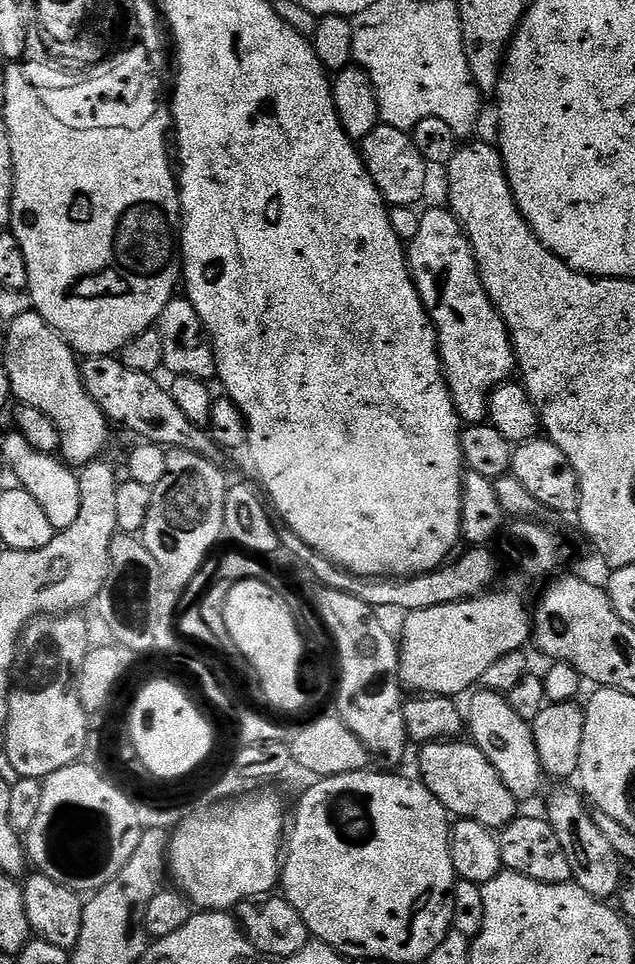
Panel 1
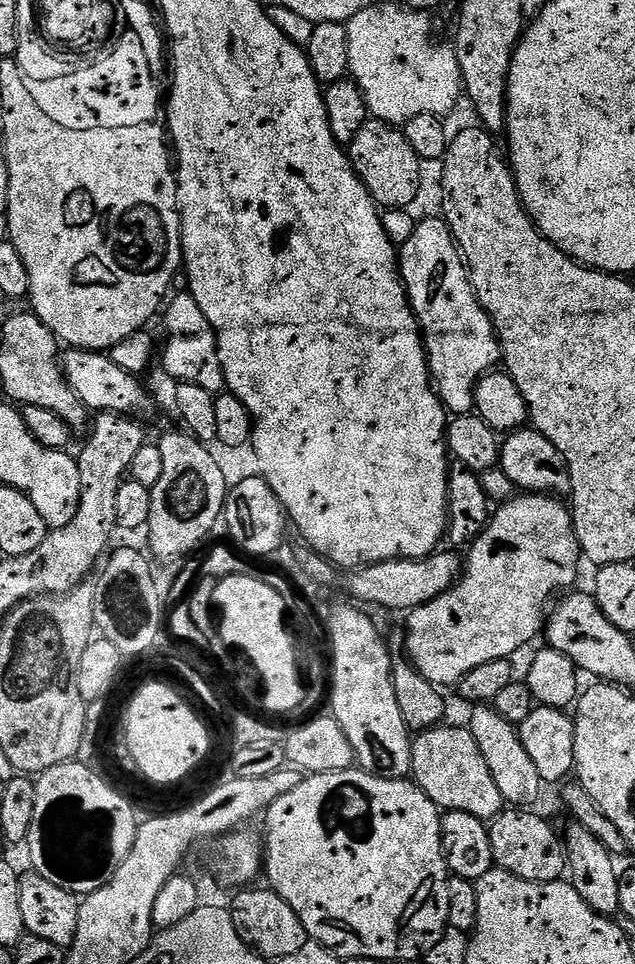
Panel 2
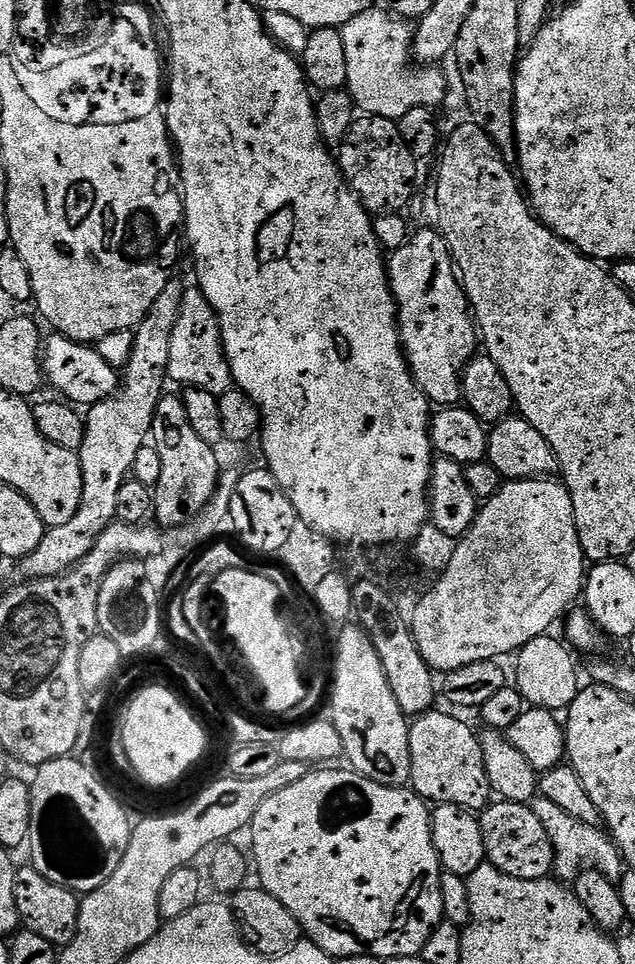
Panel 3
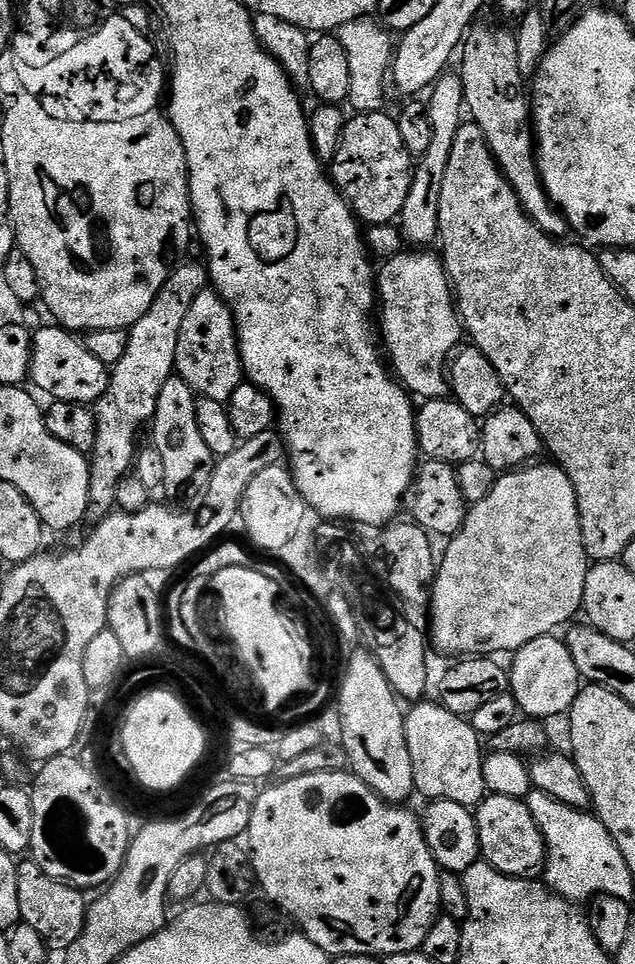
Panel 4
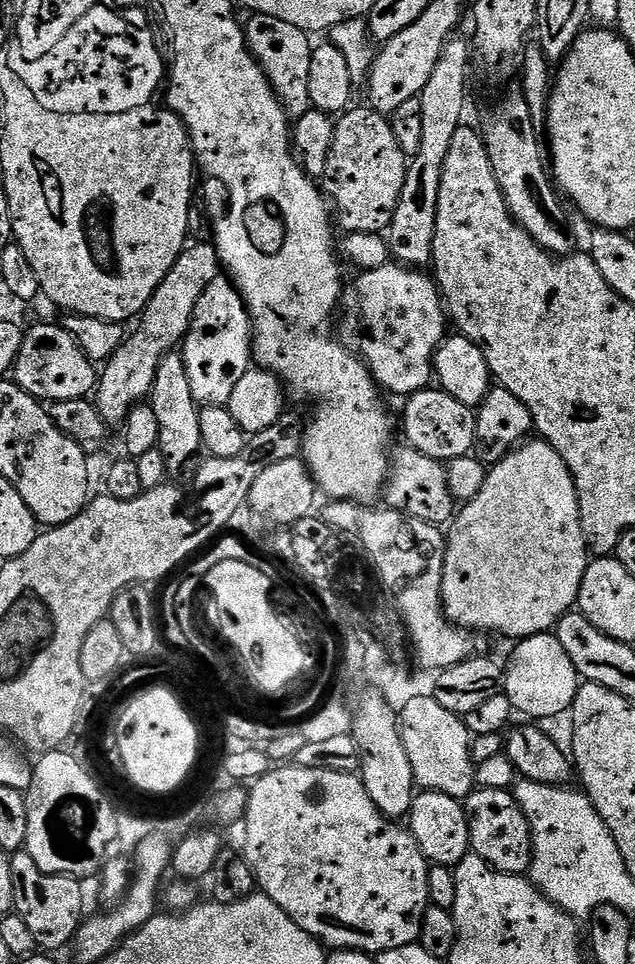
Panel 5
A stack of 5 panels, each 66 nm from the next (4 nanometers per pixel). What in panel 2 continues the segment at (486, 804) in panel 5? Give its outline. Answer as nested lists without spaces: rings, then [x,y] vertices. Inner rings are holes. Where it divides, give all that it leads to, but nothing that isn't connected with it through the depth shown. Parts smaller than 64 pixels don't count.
[[[509,807],[488,824],[490,846],[495,867],[506,870],[526,882],[554,882],[568,870],[565,841],[556,832],[548,832],[548,824],[536,810]]]

